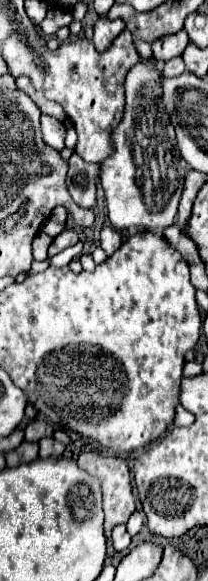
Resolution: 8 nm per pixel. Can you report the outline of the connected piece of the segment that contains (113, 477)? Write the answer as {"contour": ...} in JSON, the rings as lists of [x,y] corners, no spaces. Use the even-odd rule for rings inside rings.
{"contour":[[[97,451],[81,453],[79,467],[101,479],[103,483],[103,509],[105,509],[105,537],[111,543],[111,529],[127,523],[129,515],[135,511],[135,497],[131,487],[131,477],[125,459],[113,455],[101,455]]]}

